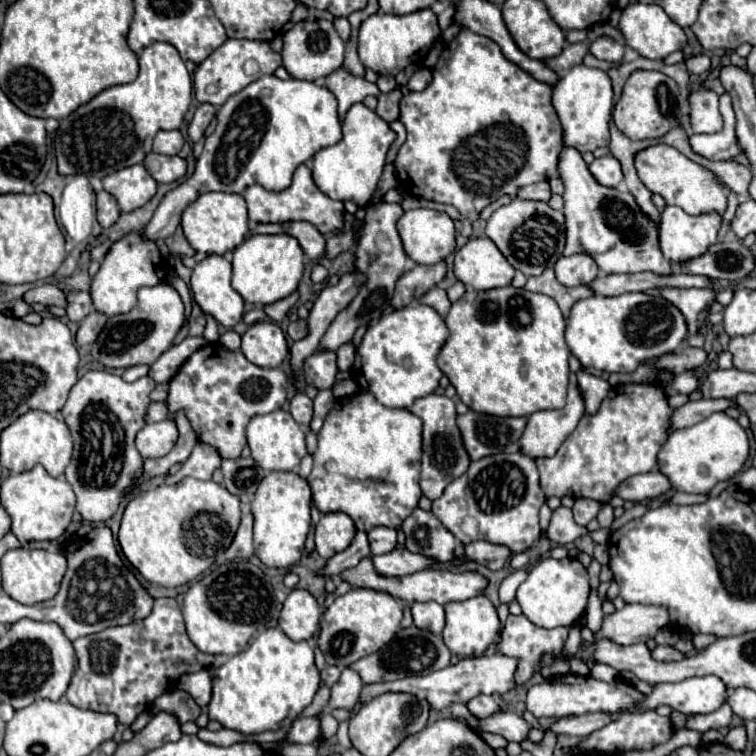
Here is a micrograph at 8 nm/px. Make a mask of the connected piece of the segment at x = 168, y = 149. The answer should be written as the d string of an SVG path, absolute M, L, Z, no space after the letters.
M159 131L153 141L153 151L163 155L177 155L183 147L183 135L179 131Z

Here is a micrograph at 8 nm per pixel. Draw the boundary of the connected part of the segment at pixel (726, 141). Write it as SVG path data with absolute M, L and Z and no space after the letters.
M721 95L719 97L721 103L721 115L723 115L723 131L719 133L711 133L711 135L691 135L691 147L695 153L707 157L707 159L733 159L741 153L741 147L737 143L735 137L735 113L731 109L731 97Z

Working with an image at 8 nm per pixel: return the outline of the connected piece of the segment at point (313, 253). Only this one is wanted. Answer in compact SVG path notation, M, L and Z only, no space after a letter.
M287 221L287 223L275 223L275 225L257 225L251 233L289 233L299 239L305 255L309 259L321 259L325 257L327 237L319 233L311 223L307 221Z

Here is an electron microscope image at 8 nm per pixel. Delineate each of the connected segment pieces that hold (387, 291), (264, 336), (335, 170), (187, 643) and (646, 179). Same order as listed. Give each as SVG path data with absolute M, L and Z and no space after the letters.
M375 203L375 205L367 207L365 223L363 223L363 237L359 237L359 245L357 245L357 269L367 273L369 281L359 291L359 297L355 297L355 301L351 301L351 305L347 305L331 321L329 329L325 331L325 335L319 343L319 351L337 351L341 345L351 343L357 327L371 325L373 319L381 319L383 313L389 311L395 281L405 271L405 263L407 263L407 255L403 251L401 237L397 233L397 221L403 213L405 211L399 203Z
M259 321L243 335L241 351L259 367L279 367L287 357L285 333L271 321Z
M363 103L353 105L343 119L343 139L331 147L325 147L313 155L313 181L315 185L337 201L353 201L357 207L369 205L371 195L377 189L379 177L385 167L387 151L393 145L397 133L375 111Z
M155 599L151 615L143 621L79 637L73 645L79 669L65 693L67 701L79 709L113 713L119 723L127 727L137 715L151 709L155 697L171 689L183 673L209 669L213 665L213 655L201 653L187 637L181 609L175 599Z
M653 145L649 149L643 149L643 153L637 153L635 157L635 167L643 185L651 193L661 195L667 201L667 205L677 205L689 215L703 215L703 213L723 215L727 209L727 191L723 183L717 179L717 175L707 167L687 159L671 145Z

